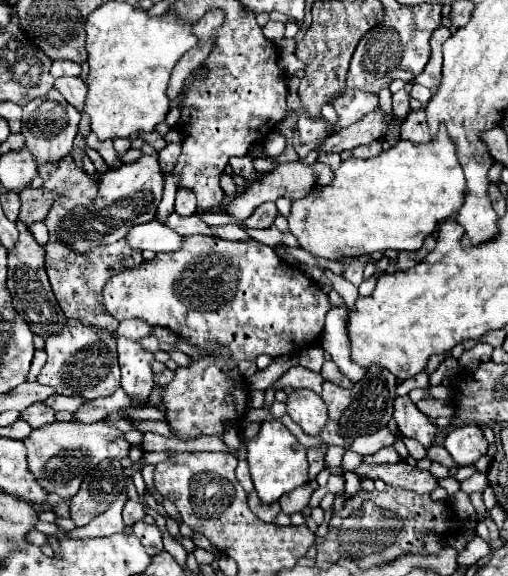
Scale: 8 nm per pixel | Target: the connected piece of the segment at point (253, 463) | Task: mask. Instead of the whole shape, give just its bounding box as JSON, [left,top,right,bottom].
[247,421,309,503]

